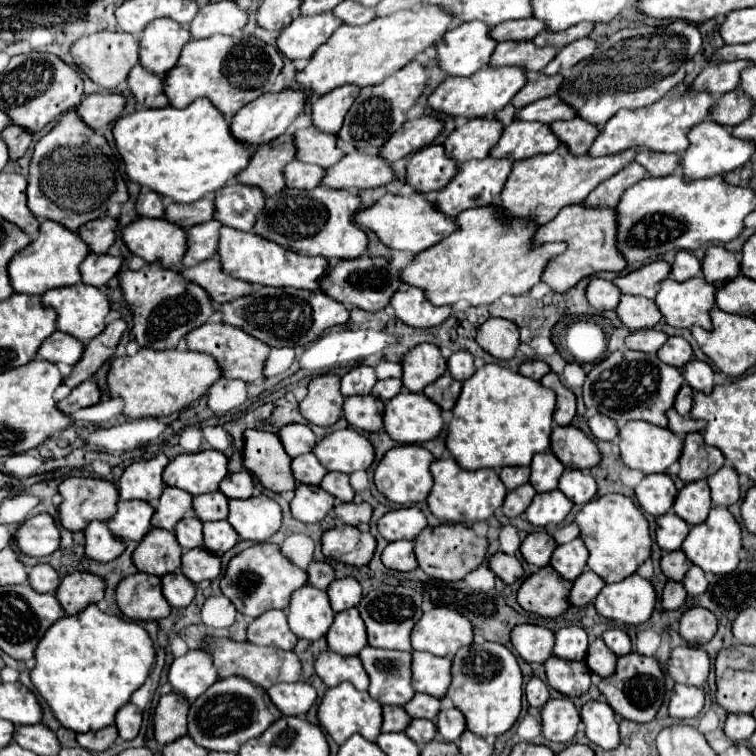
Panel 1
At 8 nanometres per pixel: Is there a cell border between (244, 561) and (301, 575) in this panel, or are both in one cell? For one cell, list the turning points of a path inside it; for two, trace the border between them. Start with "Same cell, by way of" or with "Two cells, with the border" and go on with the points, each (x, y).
Same cell, by way of (288, 574)

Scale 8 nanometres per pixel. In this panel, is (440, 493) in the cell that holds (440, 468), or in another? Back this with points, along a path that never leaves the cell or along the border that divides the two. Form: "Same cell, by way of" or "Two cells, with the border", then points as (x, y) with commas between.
Same cell, by way of (449, 472), (446, 490)

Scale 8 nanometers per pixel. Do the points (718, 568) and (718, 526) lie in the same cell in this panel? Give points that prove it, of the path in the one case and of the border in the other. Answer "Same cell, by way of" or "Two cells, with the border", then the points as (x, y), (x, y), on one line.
Same cell, by way of (728, 530)

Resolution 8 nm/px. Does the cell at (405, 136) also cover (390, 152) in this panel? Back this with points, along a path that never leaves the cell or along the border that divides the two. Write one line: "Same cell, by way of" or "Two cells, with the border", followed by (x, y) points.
Same cell, by way of (391, 148)

